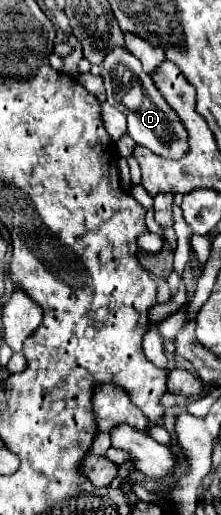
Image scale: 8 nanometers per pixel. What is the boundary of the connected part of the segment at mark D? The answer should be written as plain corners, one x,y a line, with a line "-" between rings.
114,47
106,55
102,63
102,77
108,97
106,101
126,115
128,133
138,145
148,147
152,153
164,159
180,159
184,157
184,153
188,153
188,131
184,129
180,117
174,109
168,107
152,79
142,71
140,61
128,49

